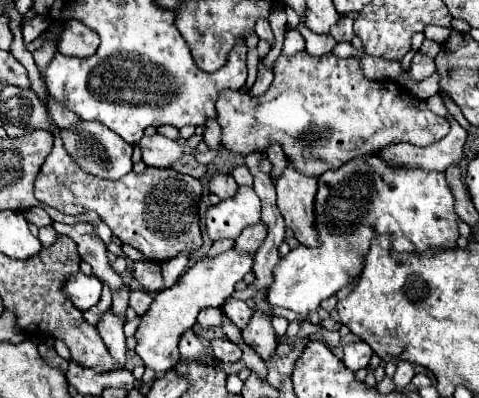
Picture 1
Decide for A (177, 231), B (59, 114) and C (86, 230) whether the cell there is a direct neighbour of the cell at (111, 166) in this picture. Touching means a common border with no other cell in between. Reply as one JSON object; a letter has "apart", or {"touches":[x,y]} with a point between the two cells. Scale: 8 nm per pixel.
{"A":{"touches":[83,168]},"B":{"touches":[72,129]},"C":"apart"}

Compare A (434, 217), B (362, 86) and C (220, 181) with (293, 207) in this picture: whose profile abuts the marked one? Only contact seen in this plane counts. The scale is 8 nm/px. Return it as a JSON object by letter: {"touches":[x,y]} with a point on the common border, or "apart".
{"A":{"touches":[313,220]},"B":{"touches":[299,170]},"C":"apart"}

